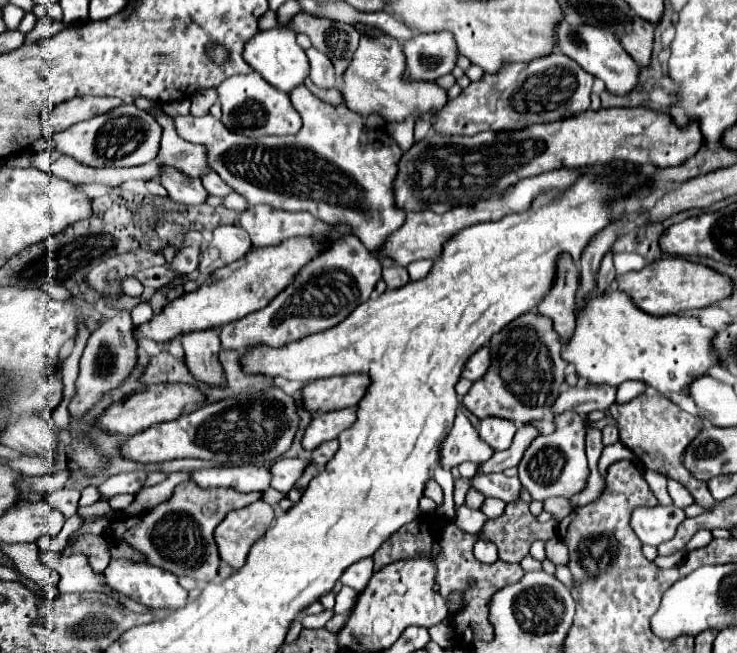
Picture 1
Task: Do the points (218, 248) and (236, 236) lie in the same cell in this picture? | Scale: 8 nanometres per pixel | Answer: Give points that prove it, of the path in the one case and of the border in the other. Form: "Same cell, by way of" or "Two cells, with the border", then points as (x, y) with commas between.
Same cell, by way of (227, 245)

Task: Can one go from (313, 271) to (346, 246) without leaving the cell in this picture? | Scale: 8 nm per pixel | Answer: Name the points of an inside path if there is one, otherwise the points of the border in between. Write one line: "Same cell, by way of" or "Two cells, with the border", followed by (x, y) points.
Same cell, by way of (330, 262)

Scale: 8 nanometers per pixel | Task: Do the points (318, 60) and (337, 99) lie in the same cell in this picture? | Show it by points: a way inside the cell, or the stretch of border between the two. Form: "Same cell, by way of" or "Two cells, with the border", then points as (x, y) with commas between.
Two cells, with the border (309, 78), (318, 88), (321, 89), (334, 89), (337, 87)

